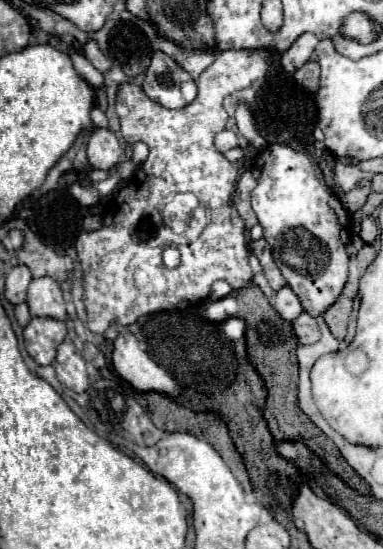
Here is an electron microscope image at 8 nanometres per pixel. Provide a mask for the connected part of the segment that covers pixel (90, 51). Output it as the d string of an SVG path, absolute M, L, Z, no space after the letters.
M89 39L85 45L83 45L83 55L99 69L99 71L107 71L113 63L99 51L99 45L95 39Z

